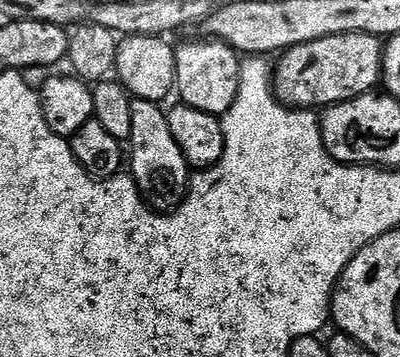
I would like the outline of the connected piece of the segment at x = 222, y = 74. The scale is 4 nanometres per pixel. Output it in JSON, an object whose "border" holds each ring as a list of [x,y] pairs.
{"border":[[[212,38],[202,39],[202,44],[177,44],[175,51],[175,92],[180,103],[215,117],[222,117],[239,94],[242,57],[231,46]]]}

